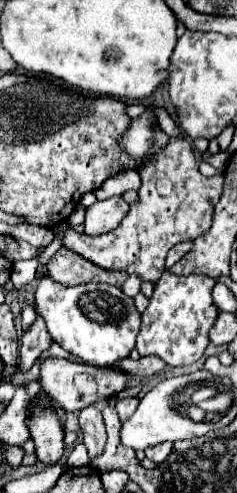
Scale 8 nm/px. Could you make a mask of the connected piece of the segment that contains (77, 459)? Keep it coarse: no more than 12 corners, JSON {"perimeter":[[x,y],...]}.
{"perimeter":[[76,443],[74,451],[68,457],[70,467],[88,465],[86,447]]}

